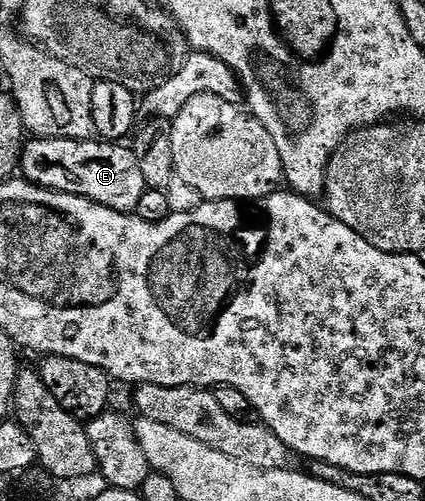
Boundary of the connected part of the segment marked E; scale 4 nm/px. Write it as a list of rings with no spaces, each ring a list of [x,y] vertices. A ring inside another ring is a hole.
[[[31,138],[22,148],[21,178],[27,179],[30,183],[37,185],[37,187],[43,187],[49,191],[79,195],[85,199],[96,201],[105,207],[110,207],[114,211],[133,213],[136,205],[140,205],[140,197],[148,189],[144,181],[144,173],[140,173],[137,155],[134,154],[129,146],[119,145],[114,141],[94,142],[90,139]]]

